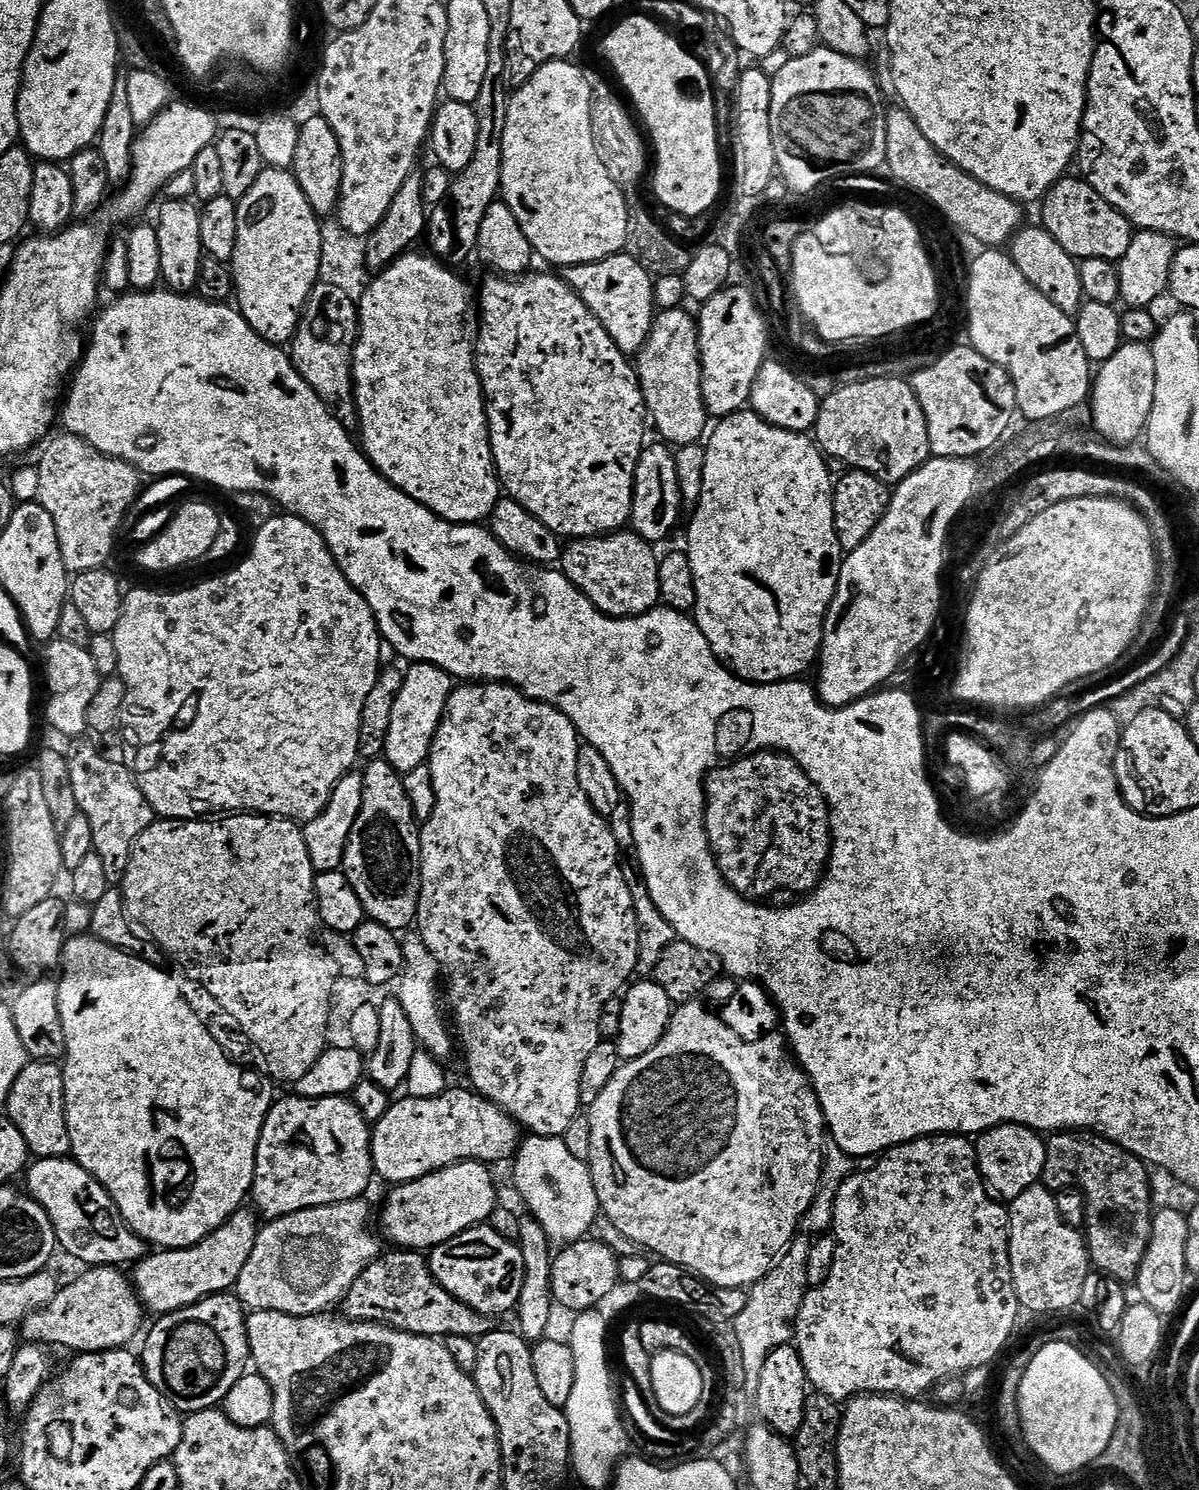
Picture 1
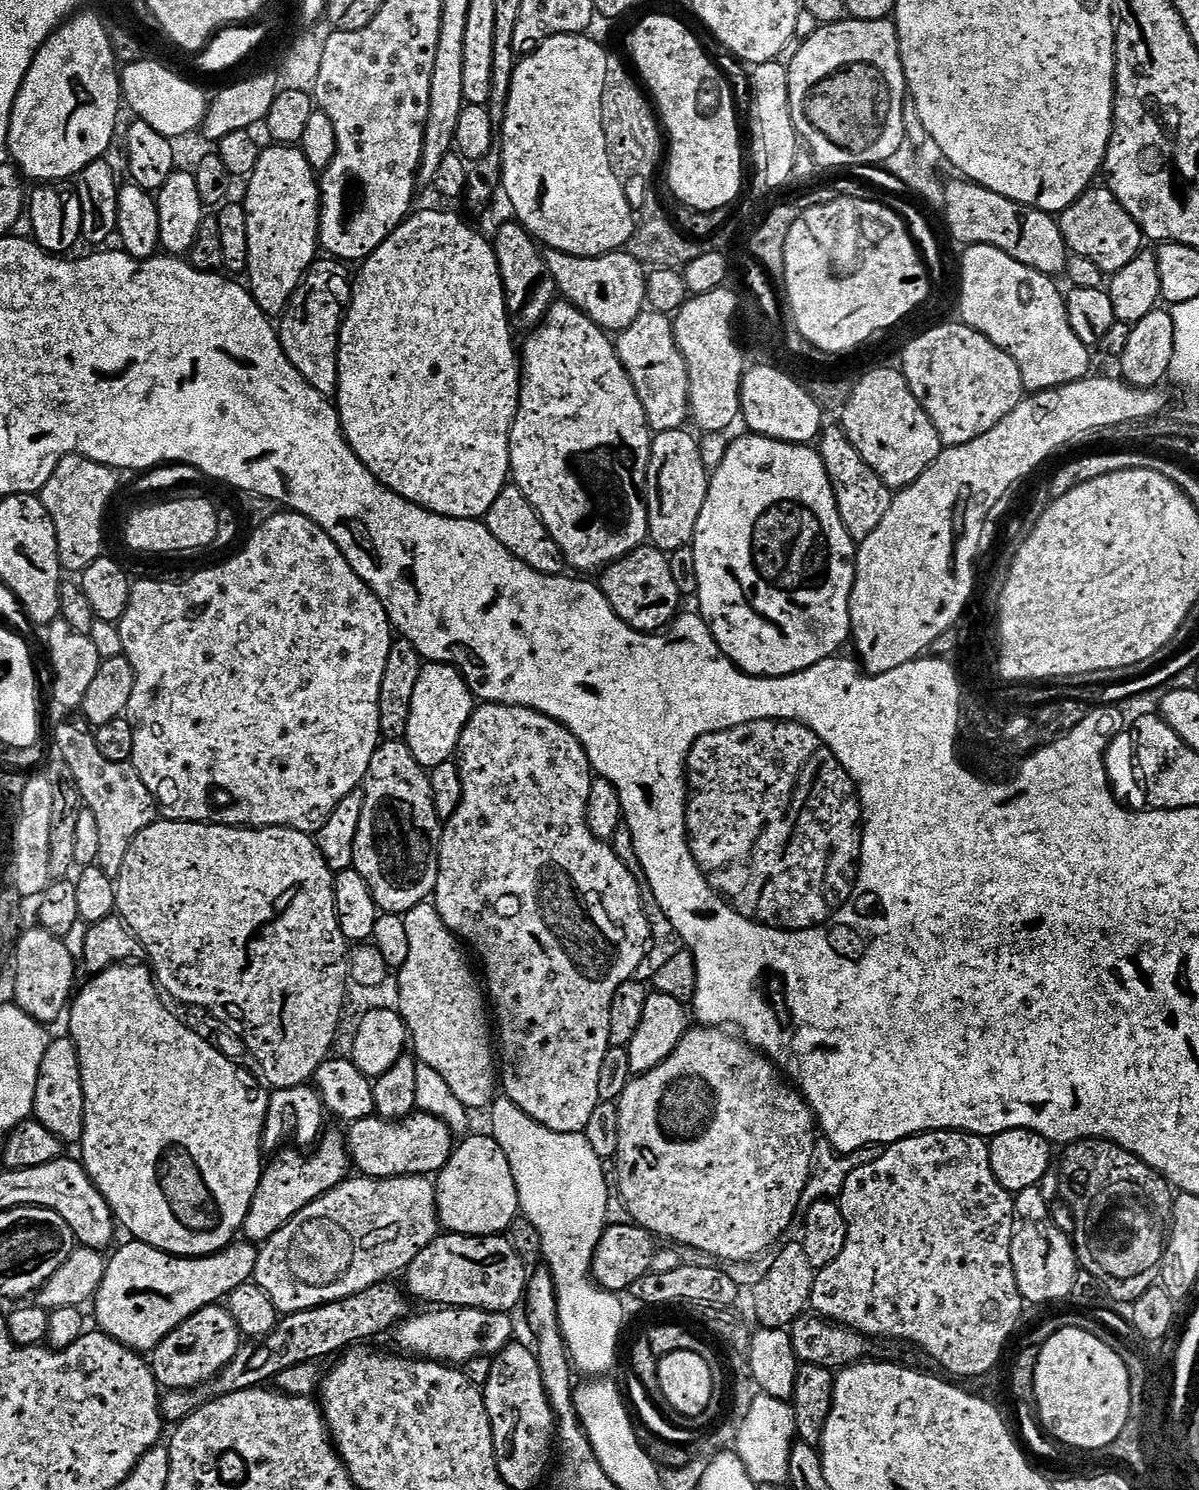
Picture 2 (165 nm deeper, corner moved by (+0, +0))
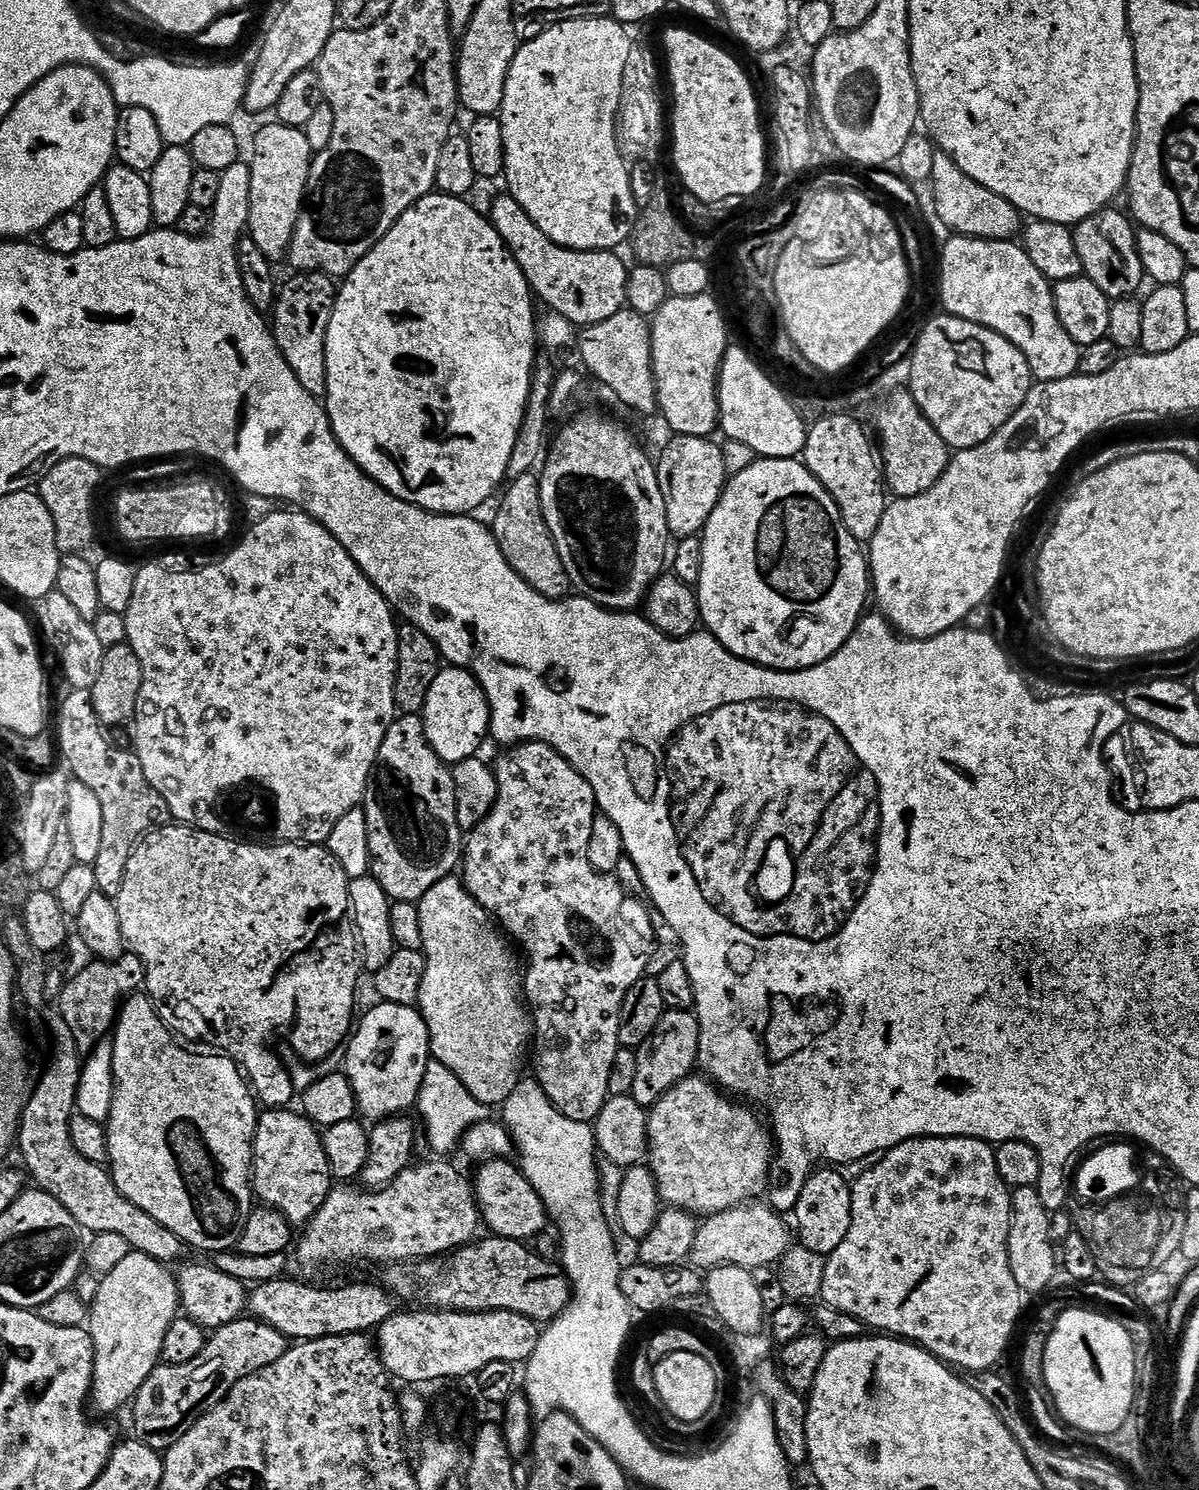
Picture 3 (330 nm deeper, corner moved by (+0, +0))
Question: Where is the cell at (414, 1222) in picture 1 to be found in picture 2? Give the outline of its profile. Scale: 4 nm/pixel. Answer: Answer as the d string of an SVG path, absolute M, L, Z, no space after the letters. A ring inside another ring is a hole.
M468 1134L453 1147L446 1166L435 1177L436 1214L449 1233L458 1236L499 1236L521 1215L514 1174L502 1146L490 1134Z

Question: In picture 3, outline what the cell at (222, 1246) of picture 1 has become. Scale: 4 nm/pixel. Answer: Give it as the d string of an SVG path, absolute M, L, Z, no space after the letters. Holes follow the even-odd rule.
M141 1252L126 1254L126 1259L114 1266L100 1281L97 1296L91 1300L86 1325L94 1342L94 1370L90 1404L100 1412L127 1409L135 1400L142 1382L161 1363L162 1342L166 1330L181 1311L180 1285L165 1265Z

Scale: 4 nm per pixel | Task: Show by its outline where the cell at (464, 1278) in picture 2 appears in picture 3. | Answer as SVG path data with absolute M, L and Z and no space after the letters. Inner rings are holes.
M288 1279L255 1285L248 1297L248 1308L255 1319L274 1326L274 1330L288 1337L289 1341L368 1334L394 1315L394 1297L379 1283L348 1284L345 1288L311 1288L308 1284Z

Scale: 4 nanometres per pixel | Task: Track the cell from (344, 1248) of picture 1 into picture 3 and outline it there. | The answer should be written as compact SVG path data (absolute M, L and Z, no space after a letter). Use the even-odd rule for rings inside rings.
M440 1158L433 1161L433 1164L417 1163L402 1170L402 1174L398 1174L398 1178L384 1188L361 1190L356 1186L333 1187L318 1214L314 1214L314 1218L303 1229L304 1237L301 1240L299 1237L295 1245L297 1262L304 1268L344 1268L347 1264L364 1264L367 1260L372 1264L387 1266L440 1258L465 1244L473 1243L478 1236L476 1231L482 1228L473 1181L469 1177L467 1180L454 1165L448 1164L452 1162Z

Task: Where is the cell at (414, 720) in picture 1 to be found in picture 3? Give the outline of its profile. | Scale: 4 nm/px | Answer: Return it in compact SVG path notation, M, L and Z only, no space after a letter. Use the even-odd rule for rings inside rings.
M441 667L430 686L430 694L426 694L422 719L424 733L434 754L449 766L477 755L484 744L484 736L486 740L490 732L488 699L467 668Z

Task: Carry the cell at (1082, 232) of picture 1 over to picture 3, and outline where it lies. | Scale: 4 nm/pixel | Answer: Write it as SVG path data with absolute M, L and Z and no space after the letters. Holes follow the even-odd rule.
M1112 206L1103 208L1074 228L1074 246L1078 246L1078 254L1082 257L1084 275L1113 302L1135 297L1136 291L1146 284L1142 258L1138 258L1137 229L1125 213L1124 217L1114 209Z

